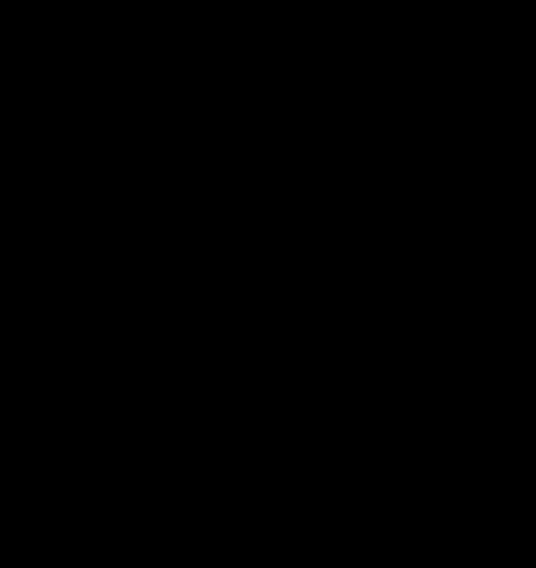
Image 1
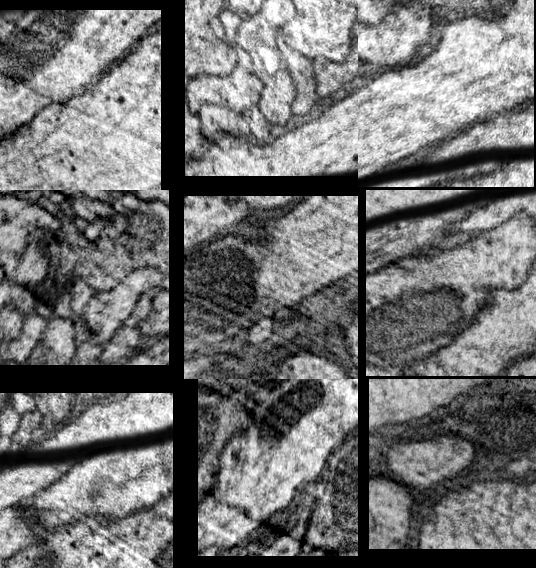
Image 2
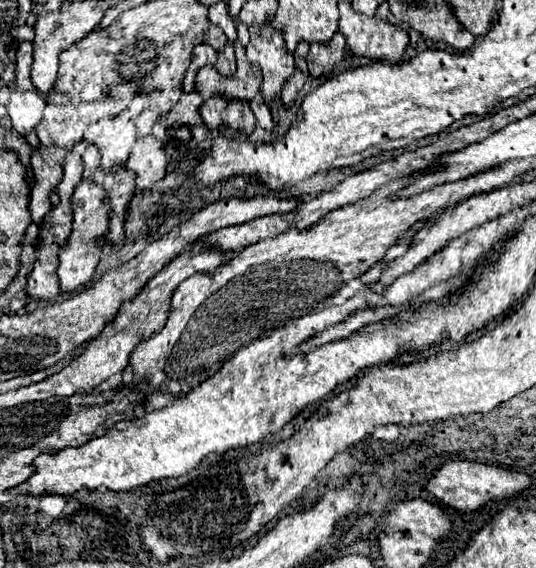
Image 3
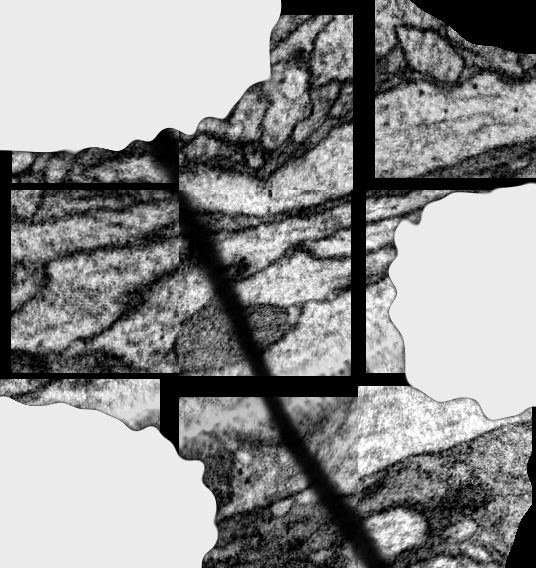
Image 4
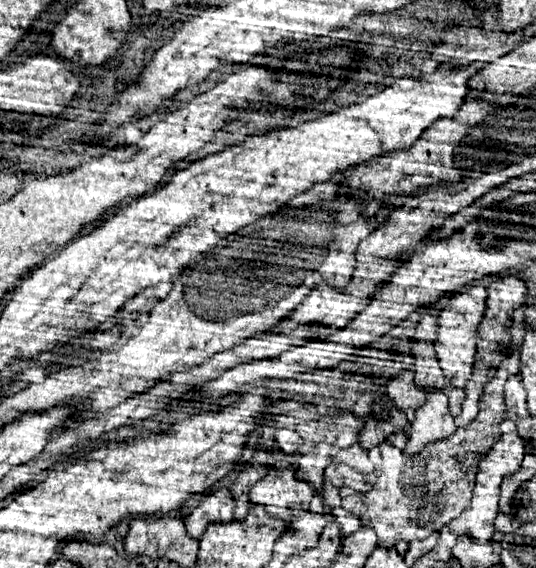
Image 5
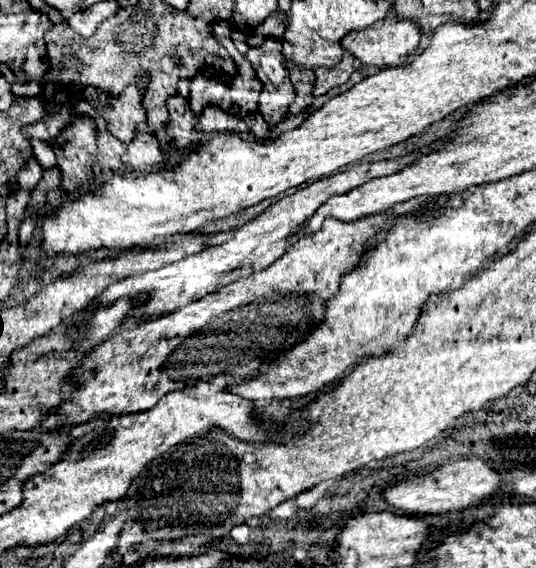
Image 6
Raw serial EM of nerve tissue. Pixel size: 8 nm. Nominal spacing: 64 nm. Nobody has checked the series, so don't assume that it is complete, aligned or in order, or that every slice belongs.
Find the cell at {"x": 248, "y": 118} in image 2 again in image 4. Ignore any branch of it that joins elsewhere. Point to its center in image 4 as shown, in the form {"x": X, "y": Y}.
{"x": 253, "y": 155}

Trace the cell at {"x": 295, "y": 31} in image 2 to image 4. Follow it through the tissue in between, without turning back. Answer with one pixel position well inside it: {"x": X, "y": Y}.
{"x": 348, "y": 49}

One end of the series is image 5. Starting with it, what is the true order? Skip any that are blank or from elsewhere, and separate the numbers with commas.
5, 3, 4, 6, 2

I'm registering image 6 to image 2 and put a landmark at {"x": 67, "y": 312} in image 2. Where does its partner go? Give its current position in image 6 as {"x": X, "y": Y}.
{"x": 86, "y": 106}

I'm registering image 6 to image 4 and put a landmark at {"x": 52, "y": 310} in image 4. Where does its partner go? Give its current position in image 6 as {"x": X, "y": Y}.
{"x": 42, "y": 384}

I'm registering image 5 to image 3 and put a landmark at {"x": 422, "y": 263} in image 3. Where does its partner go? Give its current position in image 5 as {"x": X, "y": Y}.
{"x": 121, "y": 303}

